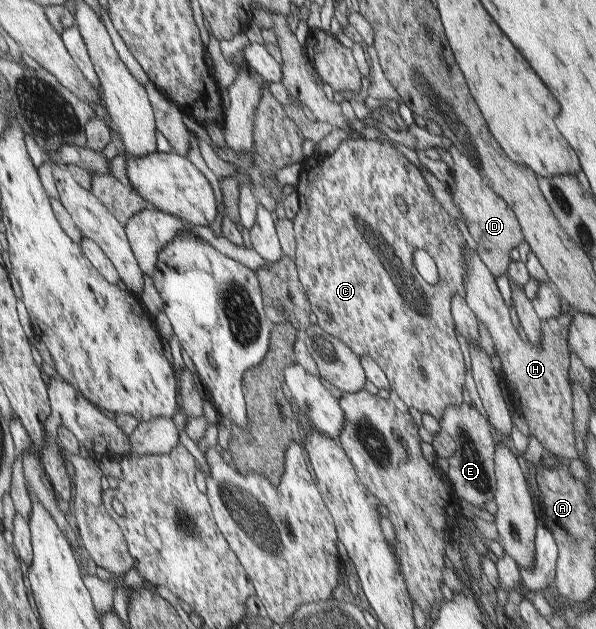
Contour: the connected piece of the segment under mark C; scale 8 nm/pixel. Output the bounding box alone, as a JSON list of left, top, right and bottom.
[292,135,468,421]

